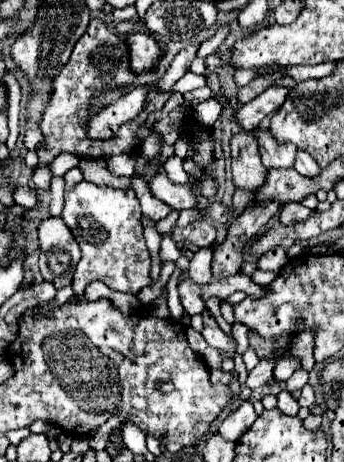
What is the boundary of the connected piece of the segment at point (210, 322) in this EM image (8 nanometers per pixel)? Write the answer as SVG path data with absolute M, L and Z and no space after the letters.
M208 309L202 311L202 319L204 319L204 329L202 329L202 337L206 339L206 343L210 347L216 347L220 353L228 353L234 355L234 341L218 327L216 319L212 317L212 313Z

